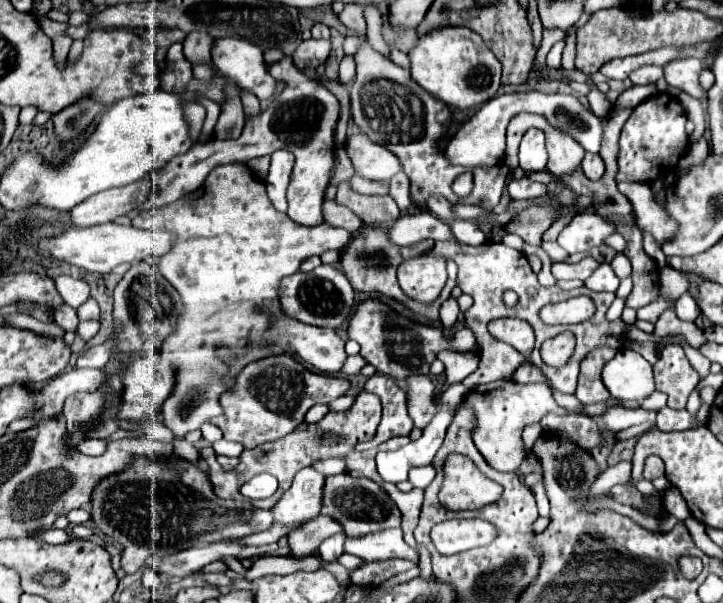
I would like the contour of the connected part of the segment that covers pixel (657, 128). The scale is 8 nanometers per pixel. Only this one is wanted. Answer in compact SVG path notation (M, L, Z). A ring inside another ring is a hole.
M656 93L632 109L618 141L618 173L616 181L650 183L662 173L674 171L678 157L686 151L686 111L678 97L670 93Z

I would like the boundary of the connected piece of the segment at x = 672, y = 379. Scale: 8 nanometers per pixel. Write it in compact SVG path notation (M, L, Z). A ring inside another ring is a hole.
M666 345L660 349L658 363L654 365L654 383L656 391L668 395L670 409L684 409L698 381L700 377L688 363L680 345Z

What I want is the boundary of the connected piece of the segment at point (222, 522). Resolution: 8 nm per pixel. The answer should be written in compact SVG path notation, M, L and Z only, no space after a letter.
M138 457L122 473L102 479L94 489L90 513L92 525L122 545L122 569L126 575L136 573L146 551L154 555L158 539L162 539L162 555L172 555L188 547L244 537L272 527L270 511L262 511L250 501L226 501L216 497L208 473L178 457L158 461Z

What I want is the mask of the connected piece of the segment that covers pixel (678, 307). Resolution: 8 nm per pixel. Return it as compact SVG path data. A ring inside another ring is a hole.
M684 293L684 295L676 301L674 311L676 311L676 315L678 315L682 321L696 321L696 319L700 317L700 309L698 309L696 301L694 301L688 293Z

